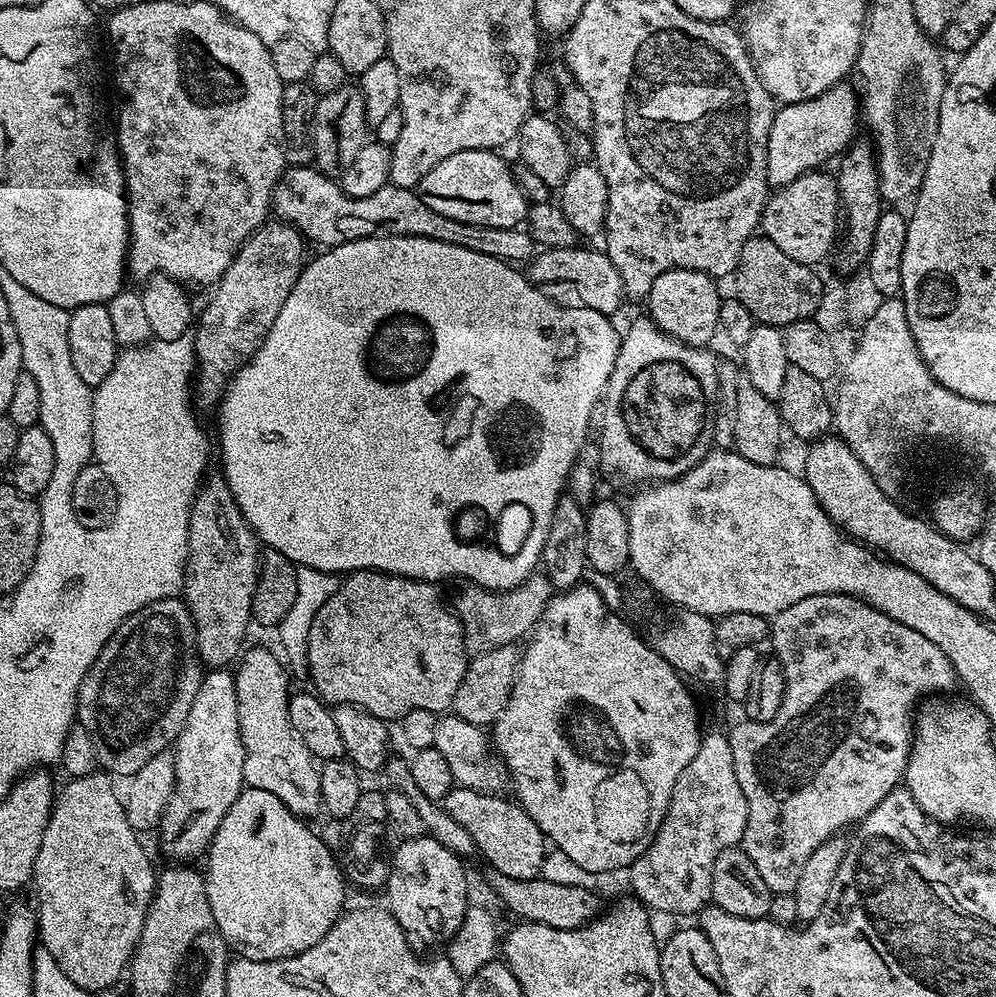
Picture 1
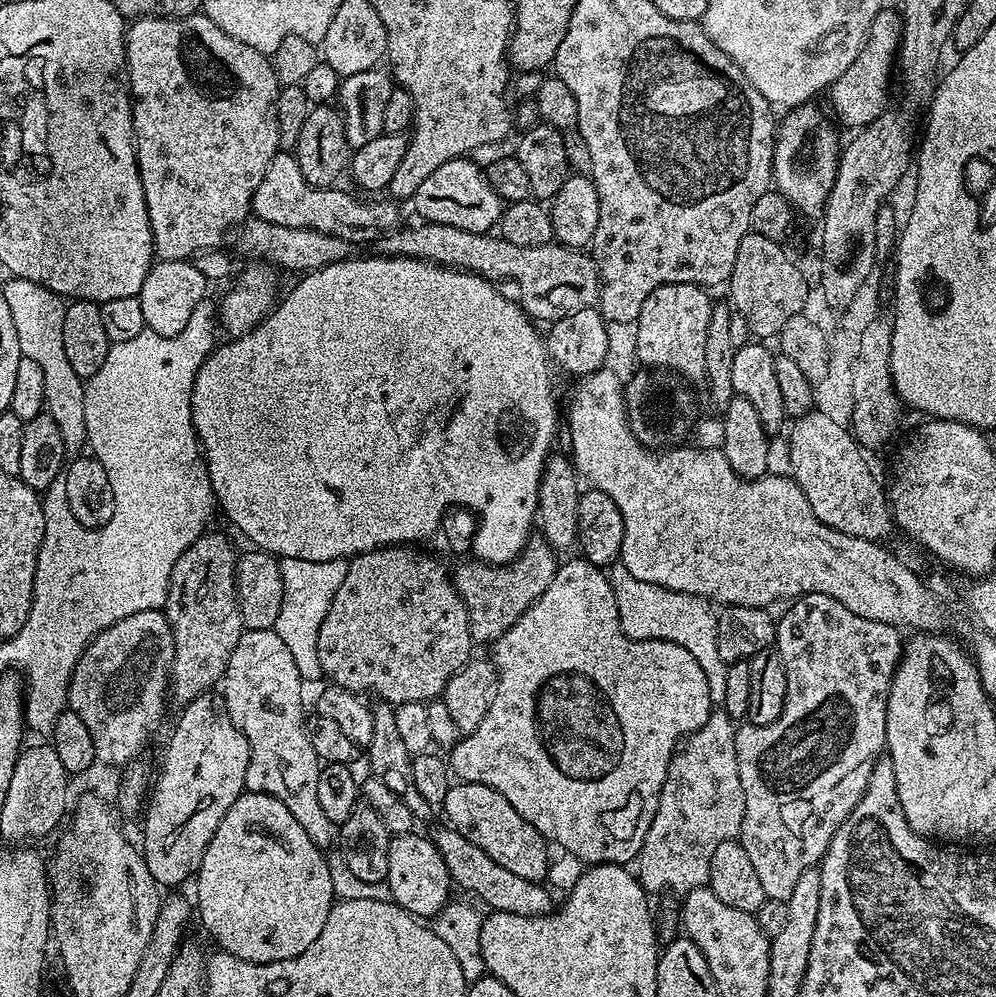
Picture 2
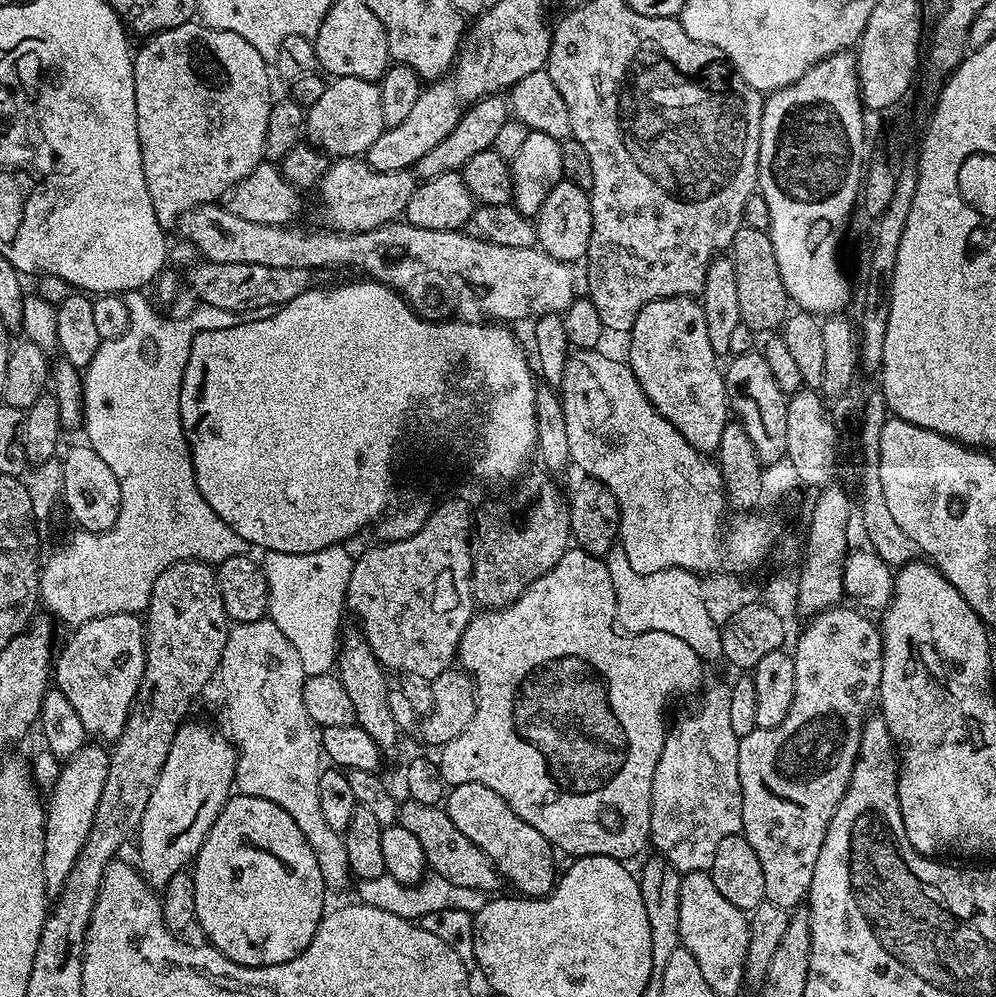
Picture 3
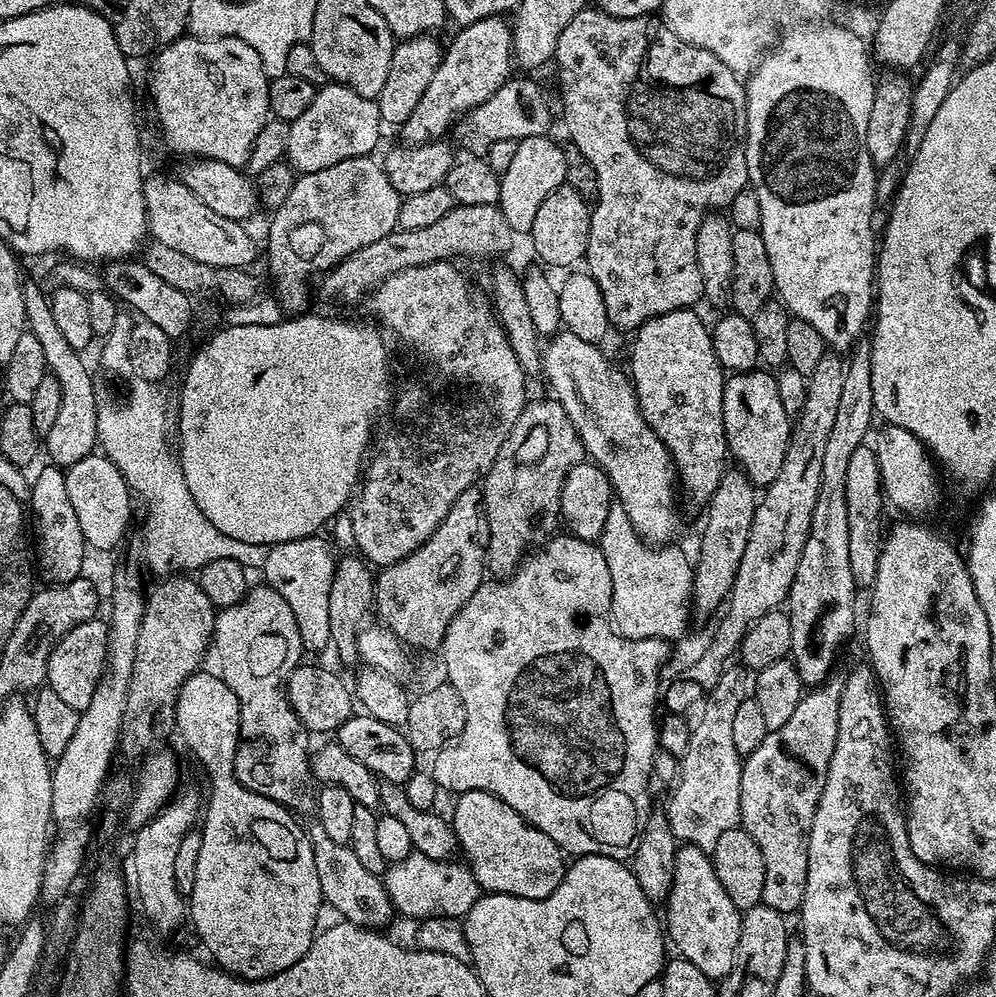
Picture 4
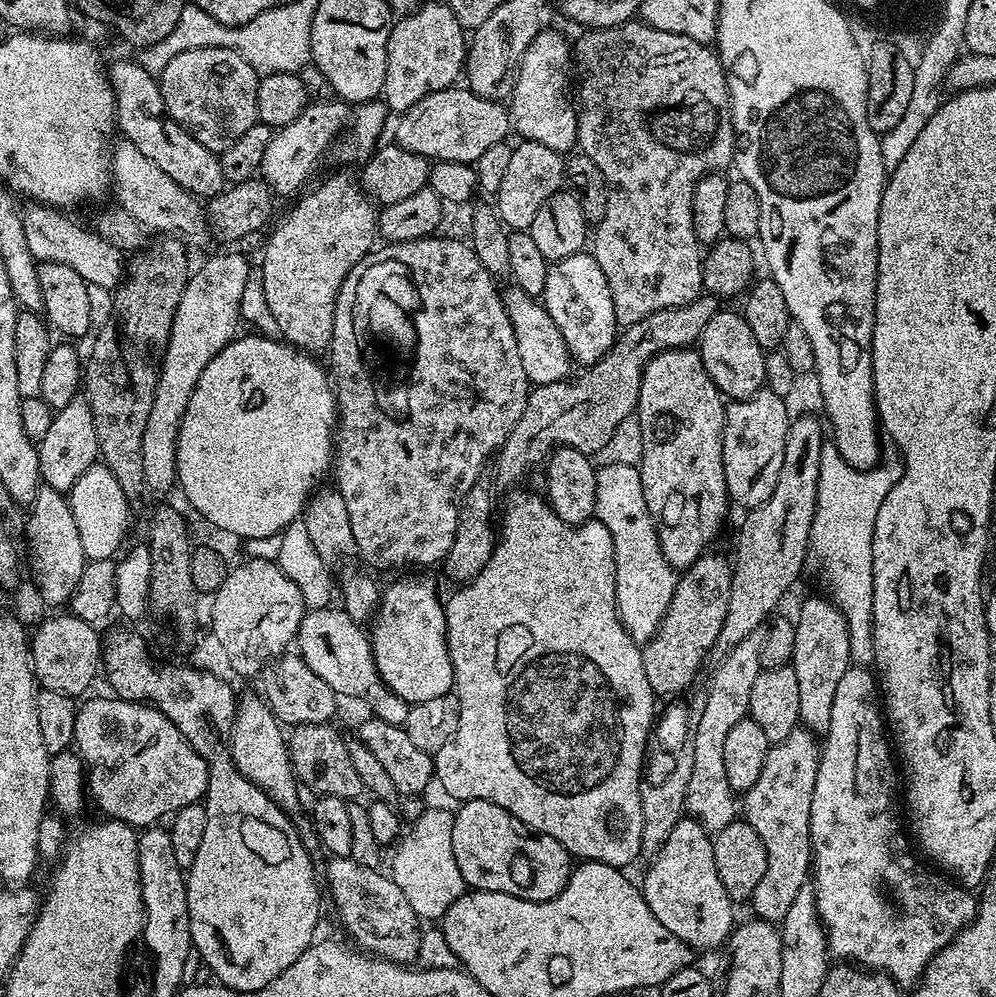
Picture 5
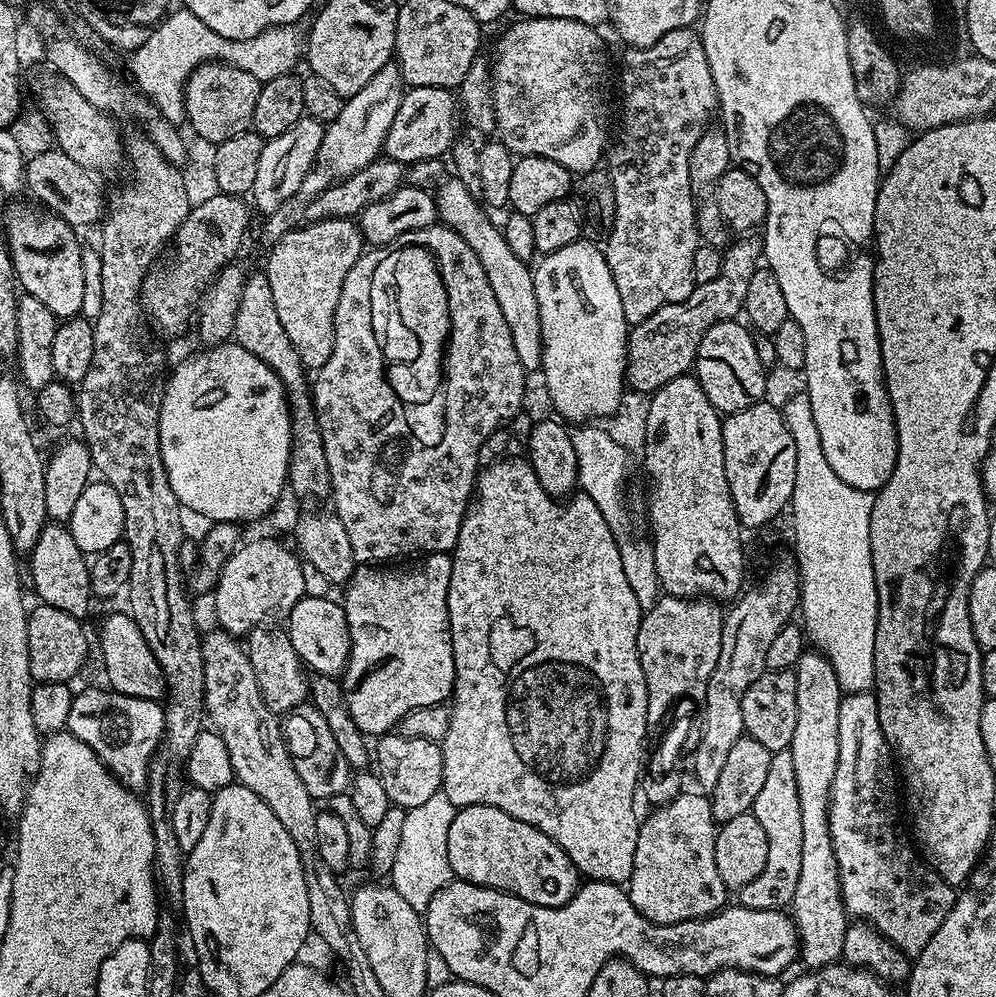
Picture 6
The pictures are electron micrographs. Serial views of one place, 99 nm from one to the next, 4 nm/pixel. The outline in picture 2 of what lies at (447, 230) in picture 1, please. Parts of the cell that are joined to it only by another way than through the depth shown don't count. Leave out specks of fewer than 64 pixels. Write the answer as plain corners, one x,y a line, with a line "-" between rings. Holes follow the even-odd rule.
281,150
276,153
270,166
266,166
266,174
258,190
254,190
251,215
257,220
274,222
274,226
318,230
322,234
342,238
347,240
349,245
356,246
366,243
367,240
379,241
382,234
393,231
401,223
400,212
396,209
399,207
391,199
364,199
368,200
359,200
358,197
343,192
340,186
310,186
310,182
302,178
300,163
295,155
291,151

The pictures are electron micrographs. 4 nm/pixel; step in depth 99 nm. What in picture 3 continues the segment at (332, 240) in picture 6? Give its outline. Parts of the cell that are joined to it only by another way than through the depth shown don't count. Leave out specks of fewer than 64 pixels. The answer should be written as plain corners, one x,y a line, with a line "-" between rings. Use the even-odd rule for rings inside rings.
364,158
333,159
318,185
320,204
324,207
324,220
328,223
325,225
334,232
365,232
383,224
399,221
410,202
410,194
414,194
417,183
417,177
411,171
379,172
370,167

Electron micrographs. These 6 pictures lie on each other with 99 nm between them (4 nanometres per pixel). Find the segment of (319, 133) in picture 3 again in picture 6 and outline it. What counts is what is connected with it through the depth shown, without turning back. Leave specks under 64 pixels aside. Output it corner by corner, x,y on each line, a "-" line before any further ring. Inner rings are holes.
305,114
301,120
294,122
290,130
286,130
286,134
278,134
278,138
265,140
262,158
258,158
258,171
250,193
250,204
255,211
257,208
258,211
264,212
263,214
276,212
299,193
302,178
306,178
316,160
318,146
324,137
324,129
325,125

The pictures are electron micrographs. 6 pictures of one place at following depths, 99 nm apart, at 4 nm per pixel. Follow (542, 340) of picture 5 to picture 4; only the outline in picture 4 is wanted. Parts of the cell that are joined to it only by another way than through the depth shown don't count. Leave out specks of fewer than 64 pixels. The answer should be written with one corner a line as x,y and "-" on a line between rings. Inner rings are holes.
567,330
553,335
547,342
549,344
545,348
543,345
542,348
543,379
548,379
553,392
551,395
564,407
564,412
582,442
587,459
608,475
615,497
623,504
634,530
641,539
653,546
667,545
680,524
680,516
676,513
677,489
674,487
674,481
677,479
676,469
672,466
672,455
666,450
658,434
650,430
646,418
640,412
640,403
636,400
636,390
632,387
629,373
619,372
599,352
600,348
595,343
583,341

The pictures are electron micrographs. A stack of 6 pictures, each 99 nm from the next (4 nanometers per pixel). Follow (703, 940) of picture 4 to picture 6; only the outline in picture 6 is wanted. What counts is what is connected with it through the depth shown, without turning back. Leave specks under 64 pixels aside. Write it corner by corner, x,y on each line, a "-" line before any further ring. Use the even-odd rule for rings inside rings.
681,791
672,801
643,817
640,825
634,870
626,891
636,909
656,924
701,920
725,907
724,899
730,896
714,863
718,822
712,813
712,801
703,791
695,791

